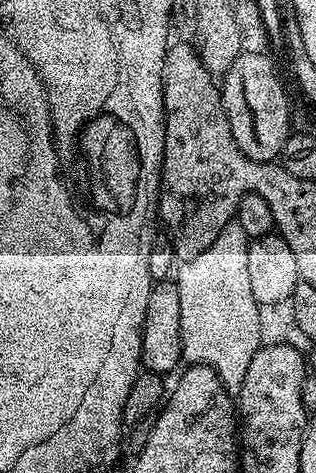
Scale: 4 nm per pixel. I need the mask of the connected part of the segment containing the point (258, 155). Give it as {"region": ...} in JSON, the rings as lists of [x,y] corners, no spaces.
{"region":[[[243,52],[220,82],[222,107],[228,116],[236,144],[252,160],[272,162],[281,155],[292,133],[291,101],[287,87],[278,79],[274,66],[262,54]]]}

